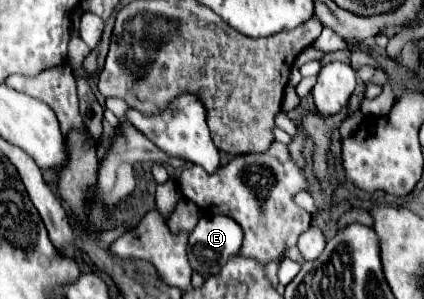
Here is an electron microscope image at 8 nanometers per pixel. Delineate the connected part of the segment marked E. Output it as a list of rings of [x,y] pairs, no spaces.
[[[225,214],[201,216],[195,230],[189,234],[189,262],[201,276],[217,274],[231,254],[237,254],[243,242],[241,226]]]

